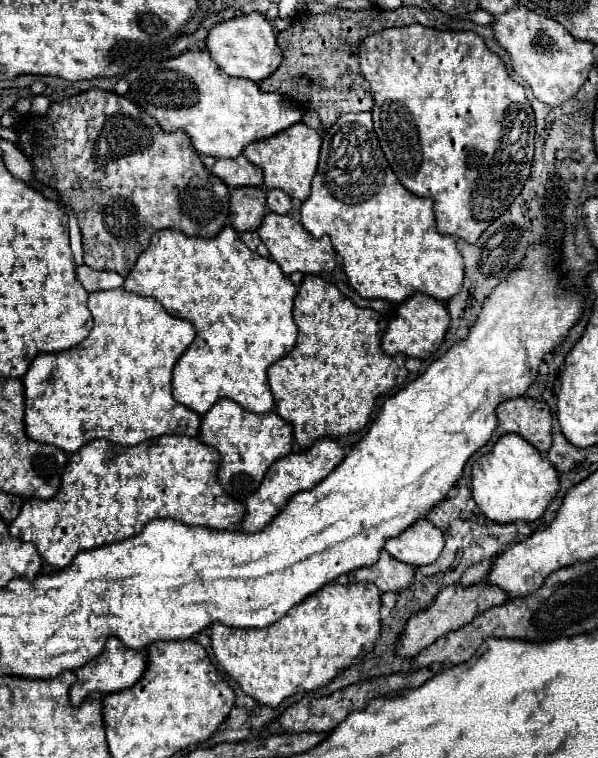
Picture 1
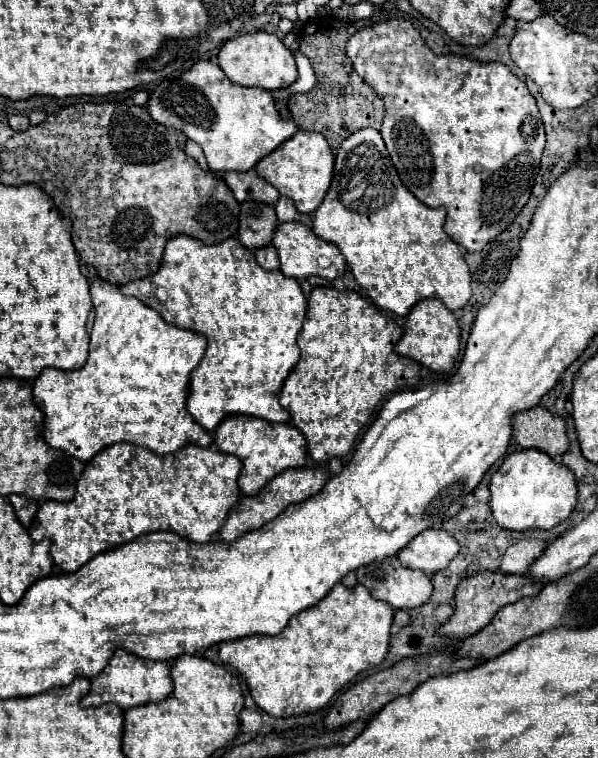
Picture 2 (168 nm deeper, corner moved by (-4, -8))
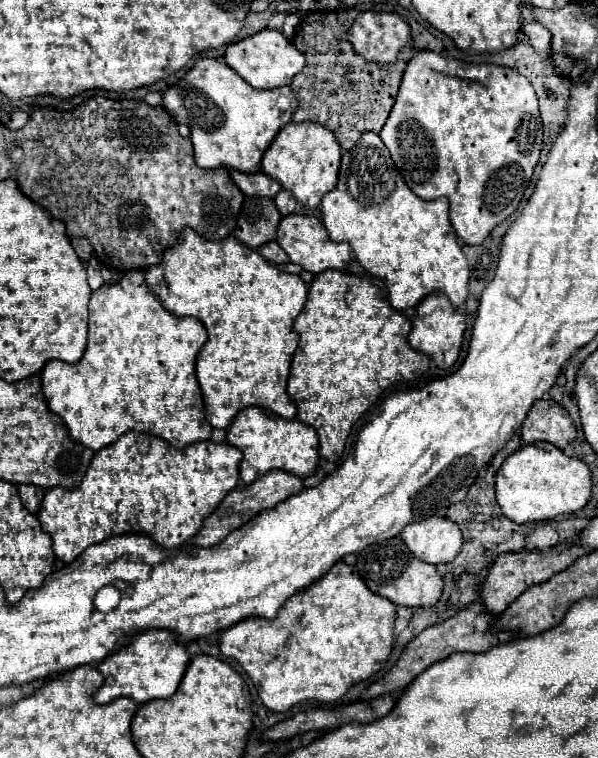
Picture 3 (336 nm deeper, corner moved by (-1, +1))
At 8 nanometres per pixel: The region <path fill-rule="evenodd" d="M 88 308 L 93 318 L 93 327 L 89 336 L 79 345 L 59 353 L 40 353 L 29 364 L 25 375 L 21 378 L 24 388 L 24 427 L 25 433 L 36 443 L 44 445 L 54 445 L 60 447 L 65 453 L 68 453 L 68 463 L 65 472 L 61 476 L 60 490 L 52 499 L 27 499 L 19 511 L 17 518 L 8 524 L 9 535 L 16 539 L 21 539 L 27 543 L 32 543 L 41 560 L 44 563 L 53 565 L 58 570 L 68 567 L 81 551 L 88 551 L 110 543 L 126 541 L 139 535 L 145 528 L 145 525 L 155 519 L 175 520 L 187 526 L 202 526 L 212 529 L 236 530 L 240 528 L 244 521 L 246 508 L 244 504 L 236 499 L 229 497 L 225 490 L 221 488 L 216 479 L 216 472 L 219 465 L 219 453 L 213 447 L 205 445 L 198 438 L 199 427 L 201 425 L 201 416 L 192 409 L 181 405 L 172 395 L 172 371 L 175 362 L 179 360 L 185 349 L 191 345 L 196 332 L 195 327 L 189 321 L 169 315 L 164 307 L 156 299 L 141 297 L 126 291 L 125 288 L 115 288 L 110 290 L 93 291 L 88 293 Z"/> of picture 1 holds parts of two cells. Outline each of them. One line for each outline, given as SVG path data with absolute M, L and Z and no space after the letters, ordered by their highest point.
M115 288L110 290L93 291L88 293L88 308L93 318L93 327L89 336L85 338L79 345L66 351L59 353L40 353L29 364L25 375L21 378L24 388L24 427L25 433L36 443L44 445L54 445L60 447L68 455L77 451L80 447L84 447L88 441L94 439L105 439L111 443L118 445L133 446L141 442L150 441L163 435L181 435L186 437L198 438L199 427L201 425L201 416L195 413L192 409L181 405L172 395L172 371L175 362L179 360L185 349L191 345L196 332L195 327L189 321L169 315L164 307L156 299L149 297L141 297L126 291L125 288Z
M163 435L138 445L124 446L105 439L88 441L68 456L61 476L60 490L52 499L27 499L17 518L8 524L9 535L32 543L41 560L58 570L68 567L81 551L88 551L110 543L126 541L139 535L145 525L155 519L175 520L187 526L236 530L244 521L244 504L229 497L216 479L219 453L205 445L200 438L181 435Z

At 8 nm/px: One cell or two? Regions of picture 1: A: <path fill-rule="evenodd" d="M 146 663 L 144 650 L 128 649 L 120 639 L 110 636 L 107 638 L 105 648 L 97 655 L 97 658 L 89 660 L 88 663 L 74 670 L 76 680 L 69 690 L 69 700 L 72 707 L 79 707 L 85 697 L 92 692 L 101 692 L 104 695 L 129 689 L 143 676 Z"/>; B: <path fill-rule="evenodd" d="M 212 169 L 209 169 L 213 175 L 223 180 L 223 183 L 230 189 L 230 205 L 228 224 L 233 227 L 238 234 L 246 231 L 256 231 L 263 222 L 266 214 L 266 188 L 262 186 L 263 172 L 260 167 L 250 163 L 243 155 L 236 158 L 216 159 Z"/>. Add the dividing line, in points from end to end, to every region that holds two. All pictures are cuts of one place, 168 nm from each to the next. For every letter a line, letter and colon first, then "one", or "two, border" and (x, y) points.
A: one
B: two, border (261, 186), (237, 186), (230, 190)

